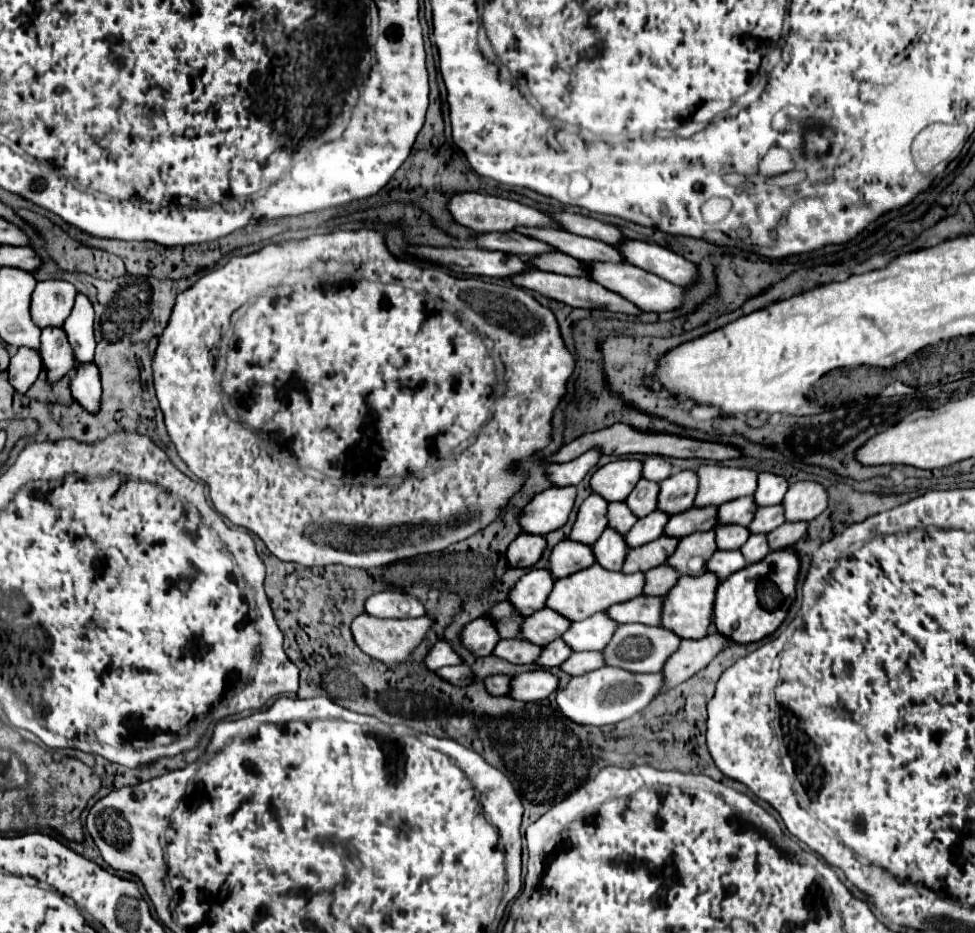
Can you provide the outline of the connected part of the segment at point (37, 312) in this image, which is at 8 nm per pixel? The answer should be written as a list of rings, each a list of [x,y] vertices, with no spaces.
[[[40,281],[32,293],[32,321],[40,327],[62,327],[74,307],[76,289],[68,281]]]

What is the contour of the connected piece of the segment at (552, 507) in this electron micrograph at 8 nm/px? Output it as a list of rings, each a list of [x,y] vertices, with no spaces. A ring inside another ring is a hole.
[[[550,487],[534,495],[534,499],[518,515],[518,525],[524,533],[548,535],[568,521],[574,505],[576,487]]]

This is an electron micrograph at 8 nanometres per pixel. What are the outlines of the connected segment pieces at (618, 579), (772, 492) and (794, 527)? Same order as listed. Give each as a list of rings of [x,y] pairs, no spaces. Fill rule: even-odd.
[[[592,565],[566,579],[558,579],[554,583],[552,593],[546,599],[546,607],[574,623],[574,621],[588,619],[590,615],[594,615],[598,611],[606,611],[614,603],[624,603],[624,601],[630,601],[630,599],[642,595],[642,583],[644,583],[644,573],[622,575],[620,571],[606,571],[598,565]]]
[[[760,473],[758,475],[758,487],[754,493],[756,507],[766,505],[780,505],[788,489],[788,481],[784,477],[778,477],[774,473]]]
[[[784,523],[778,529],[774,529],[766,539],[770,545],[770,551],[780,551],[784,547],[792,547],[802,535],[806,533],[806,523]]]

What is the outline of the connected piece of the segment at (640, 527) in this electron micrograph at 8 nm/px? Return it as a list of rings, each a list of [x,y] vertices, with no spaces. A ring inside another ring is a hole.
[[[652,511],[646,515],[646,519],[638,519],[636,525],[624,535],[624,541],[630,549],[642,547],[654,539],[658,539],[664,531],[664,525],[668,523],[668,515],[662,515],[662,511]]]

